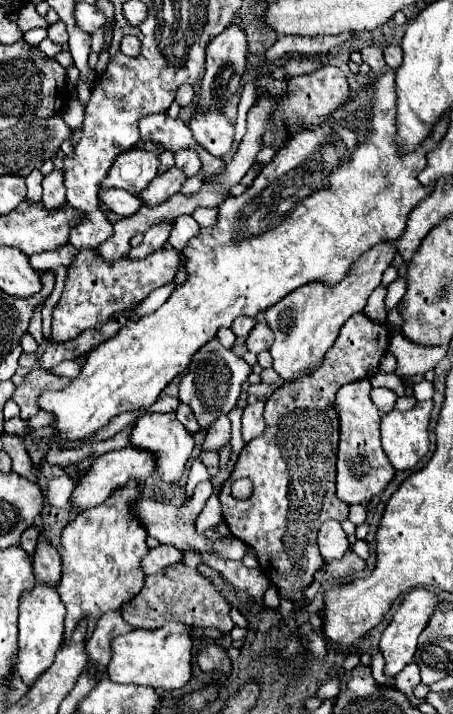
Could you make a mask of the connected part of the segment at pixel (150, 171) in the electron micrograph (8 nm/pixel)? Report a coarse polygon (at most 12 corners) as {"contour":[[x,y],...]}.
{"contour":[[133,148],[115,158],[99,190],[139,194],[157,174],[159,154]]}

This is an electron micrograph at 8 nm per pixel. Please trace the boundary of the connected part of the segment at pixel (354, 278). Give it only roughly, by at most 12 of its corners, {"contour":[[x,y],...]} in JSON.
{"contour":[[395,246],[365,252],[333,288],[307,284],[265,312],[285,384],[321,366],[363,312]]}

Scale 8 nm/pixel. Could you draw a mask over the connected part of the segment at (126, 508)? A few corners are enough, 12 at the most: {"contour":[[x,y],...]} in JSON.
{"contour":[[139,482],[71,516],[65,640],[143,588]]}

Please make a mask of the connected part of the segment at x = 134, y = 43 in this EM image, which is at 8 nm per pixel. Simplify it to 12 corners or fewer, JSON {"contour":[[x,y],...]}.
{"contour":[[127,35],[121,41],[121,51],[136,57],[141,43],[136,36]]}

